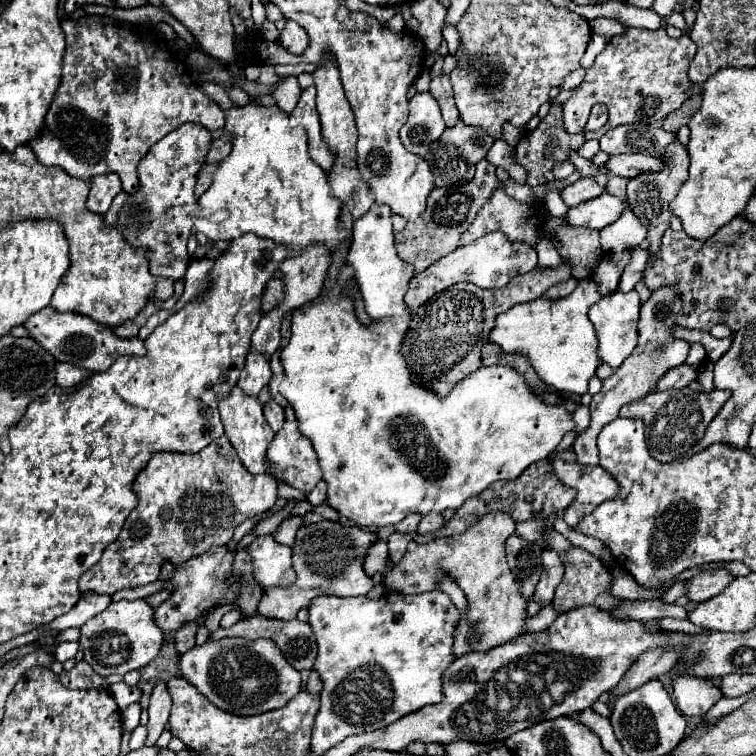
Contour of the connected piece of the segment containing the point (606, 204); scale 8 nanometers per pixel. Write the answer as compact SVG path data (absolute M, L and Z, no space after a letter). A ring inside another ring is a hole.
M603 193L593 201L585 201L583 205L569 207L565 219L569 225L575 225L575 227L603 229L613 221L617 221L623 209L625 209L625 203L619 197Z

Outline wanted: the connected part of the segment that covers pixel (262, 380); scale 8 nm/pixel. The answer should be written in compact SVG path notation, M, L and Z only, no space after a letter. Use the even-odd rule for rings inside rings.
M249 349L245 357L245 367L239 377L239 387L249 393L249 395L259 395L259 391L269 383L271 379L271 369L269 369L269 359L263 353L257 353L255 349Z

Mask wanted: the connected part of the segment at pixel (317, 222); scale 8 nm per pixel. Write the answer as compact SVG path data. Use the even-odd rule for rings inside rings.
M249 103L247 107L235 107L227 111L225 133L233 135L233 151L221 161L213 175L211 187L199 197L199 217L195 219L195 229L205 233L211 241L241 237L245 233L255 233L259 237L269 237L277 245L297 245L305 249L311 243L323 243L331 257L339 243L353 237L351 231L343 229L339 223L341 201L329 191L327 173L309 157L307 133L301 127L289 125L289 115L279 107L263 107Z

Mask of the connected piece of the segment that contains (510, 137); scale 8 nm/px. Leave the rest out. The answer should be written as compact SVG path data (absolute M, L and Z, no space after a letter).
M505 125L503 141L507 141L511 147L515 147L515 145L519 143L519 139L521 139L521 133L523 133L523 129L517 129L517 127L513 127L513 125Z

